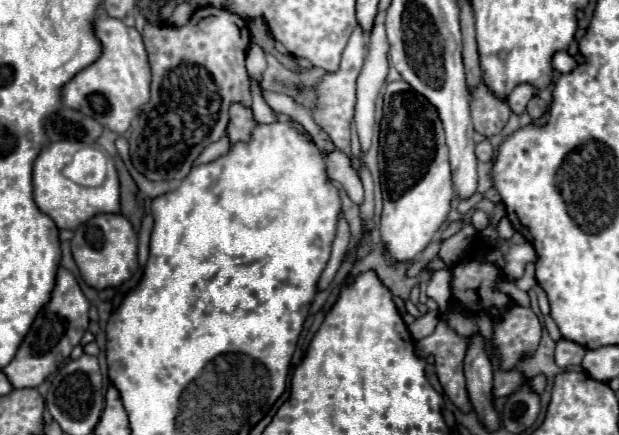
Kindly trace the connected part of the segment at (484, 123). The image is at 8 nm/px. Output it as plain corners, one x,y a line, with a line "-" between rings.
480,84
476,90
472,90
470,112
472,112
474,130
478,134
482,134
484,138
498,134
510,118
510,108
508,108
506,100
496,98
484,84

